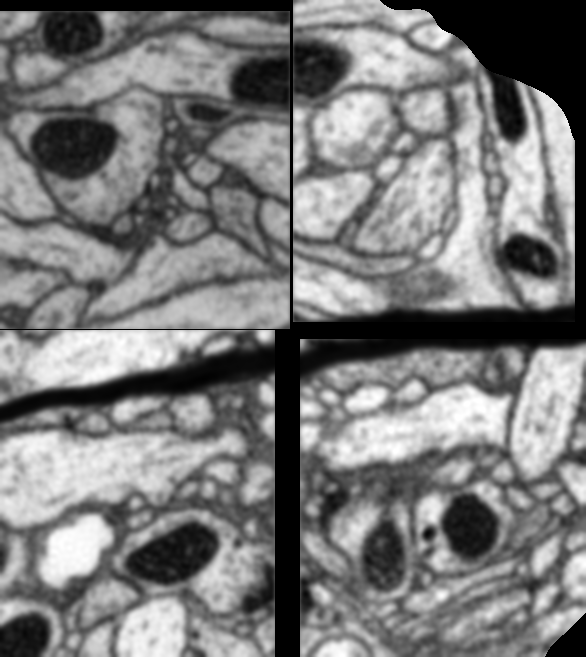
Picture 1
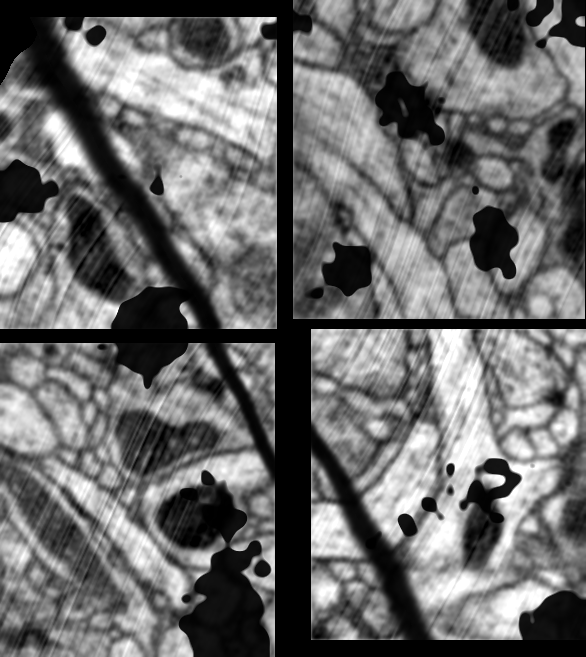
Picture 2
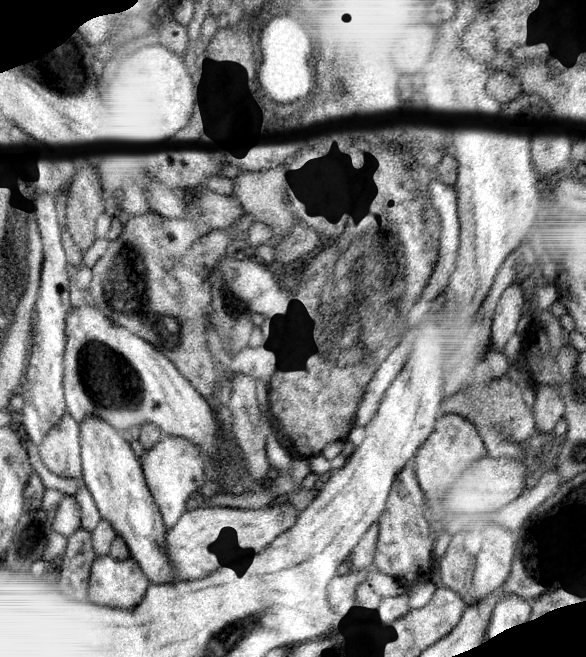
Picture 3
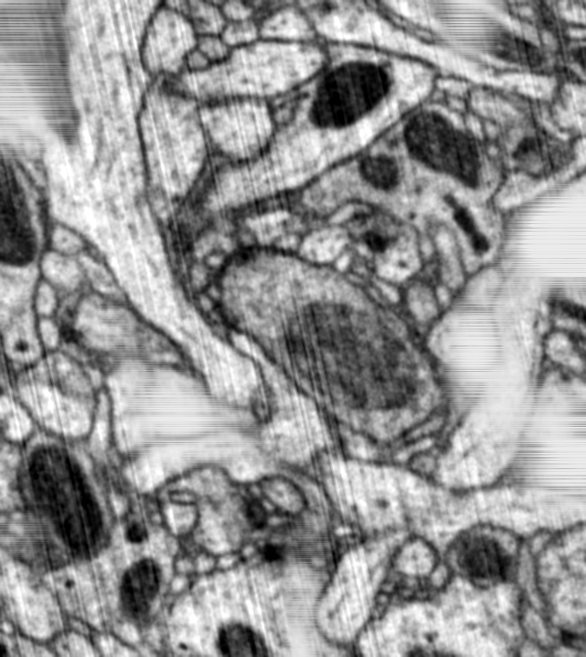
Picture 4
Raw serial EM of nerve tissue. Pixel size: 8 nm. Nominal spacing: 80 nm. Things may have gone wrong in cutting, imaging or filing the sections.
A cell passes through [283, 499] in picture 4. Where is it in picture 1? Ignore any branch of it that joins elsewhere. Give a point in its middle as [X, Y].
[192, 224]

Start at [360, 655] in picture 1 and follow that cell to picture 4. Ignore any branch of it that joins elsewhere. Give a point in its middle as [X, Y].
[583, 110]

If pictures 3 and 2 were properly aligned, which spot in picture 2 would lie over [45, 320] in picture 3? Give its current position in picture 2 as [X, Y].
[115, 535]

